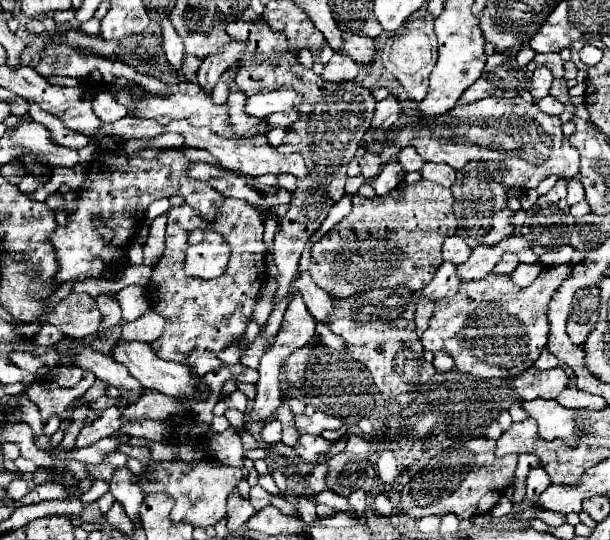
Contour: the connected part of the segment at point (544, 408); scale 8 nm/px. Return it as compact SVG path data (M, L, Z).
M533 399L529 403L523 403L523 409L539 423L539 435L545 441L561 439L569 445L575 445L577 439L581 439L581 429L575 425L575 411L561 407L557 401L545 401L545 399Z

